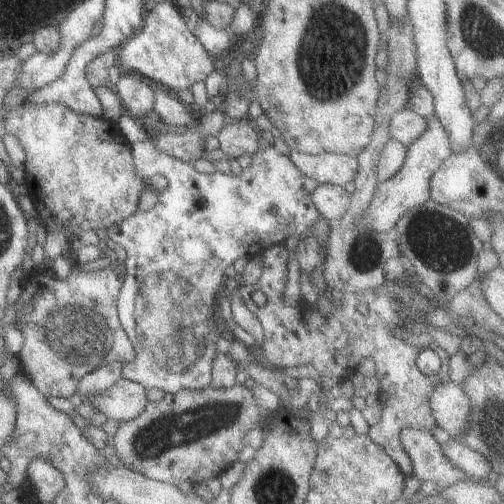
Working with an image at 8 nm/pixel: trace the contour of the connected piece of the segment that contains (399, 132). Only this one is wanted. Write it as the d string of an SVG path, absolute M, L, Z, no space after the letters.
M408 107L396 111L389 121L389 138L408 147L425 132L426 120Z

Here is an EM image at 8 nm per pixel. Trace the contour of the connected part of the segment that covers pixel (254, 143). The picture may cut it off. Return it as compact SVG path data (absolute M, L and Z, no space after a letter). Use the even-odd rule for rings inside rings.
M250 117L231 121L216 136L222 150L230 159L259 151L261 130Z

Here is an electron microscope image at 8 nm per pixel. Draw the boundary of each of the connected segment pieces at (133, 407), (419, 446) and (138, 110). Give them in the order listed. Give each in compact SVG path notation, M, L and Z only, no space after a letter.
M121 378L110 389L90 401L108 419L122 423L133 420L146 409L146 391L139 383Z
M404 428L400 441L411 459L412 476L420 482L430 481L442 490L469 479L444 456L442 446L430 431Z
M122 71L118 82L111 87L117 93L125 108L125 113L129 116L139 118L145 111L153 108L152 86L148 86L148 82L144 82L142 74Z

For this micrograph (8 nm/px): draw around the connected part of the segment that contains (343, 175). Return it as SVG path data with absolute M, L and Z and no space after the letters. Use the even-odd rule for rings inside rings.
M291 151L288 157L302 175L313 178L318 185L331 183L344 187L356 177L359 168L356 157L344 154L308 155Z

